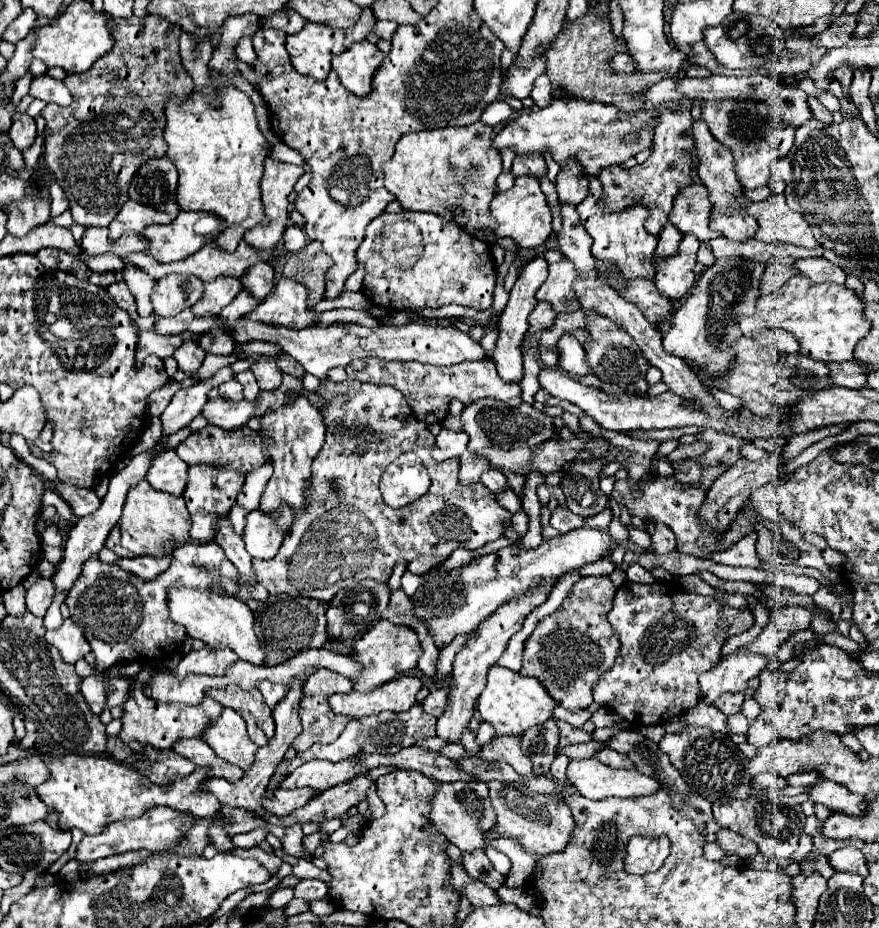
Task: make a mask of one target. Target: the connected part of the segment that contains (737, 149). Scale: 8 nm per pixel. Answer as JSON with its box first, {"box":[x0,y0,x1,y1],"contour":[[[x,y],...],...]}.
{"box":[701,100,795,190],"contour":[[[703,100],[701,106],[701,118],[709,122],[709,130],[713,132],[715,140],[729,146],[735,158],[735,172],[737,180],[743,186],[743,190],[755,190],[759,186],[765,186],[769,180],[769,166],[773,160],[787,156],[789,148],[793,146],[795,128],[775,126],[765,120],[779,120],[769,112],[769,106],[765,102],[757,100]]]}

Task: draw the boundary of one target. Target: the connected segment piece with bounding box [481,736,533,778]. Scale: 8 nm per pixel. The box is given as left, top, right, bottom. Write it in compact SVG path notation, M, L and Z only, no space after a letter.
M499 736L491 744L483 746L481 758L485 762L505 762L505 764L513 766L517 774L521 774L525 778L531 778L533 776L531 760L529 760L527 754L521 752L519 744L521 742L519 742L517 736Z

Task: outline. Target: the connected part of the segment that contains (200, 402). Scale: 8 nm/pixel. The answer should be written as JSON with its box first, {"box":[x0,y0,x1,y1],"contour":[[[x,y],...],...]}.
{"box":[161,364,233,434],"contour":[[[231,364],[219,368],[211,378],[199,380],[199,384],[193,384],[189,388],[179,390],[165,412],[161,414],[163,420],[163,432],[165,434],[175,434],[179,428],[187,426],[195,416],[201,414],[203,406],[207,404],[207,392],[211,388],[217,388],[223,382],[229,382],[233,378]]]}

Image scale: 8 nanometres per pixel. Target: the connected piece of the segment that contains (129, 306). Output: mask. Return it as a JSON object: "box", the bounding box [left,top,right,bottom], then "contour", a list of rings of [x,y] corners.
{"box":[107,282,139,320],"contour":[[[115,282],[115,284],[111,284],[111,286],[107,288],[107,292],[109,292],[109,296],[113,296],[113,300],[115,300],[117,304],[121,304],[121,308],[125,308],[125,310],[129,312],[129,316],[133,316],[133,320],[139,316],[139,314],[137,314],[137,306],[135,306],[135,298],[133,298],[133,294],[129,292],[129,288],[127,288],[125,282]]]}

